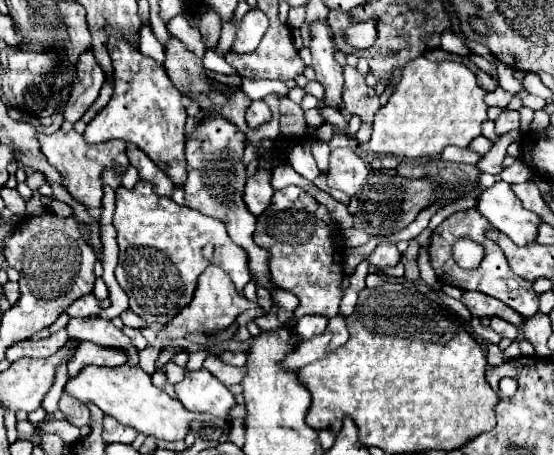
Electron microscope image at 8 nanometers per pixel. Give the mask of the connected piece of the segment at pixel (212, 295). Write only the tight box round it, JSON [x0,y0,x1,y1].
[139,266,258,375]

